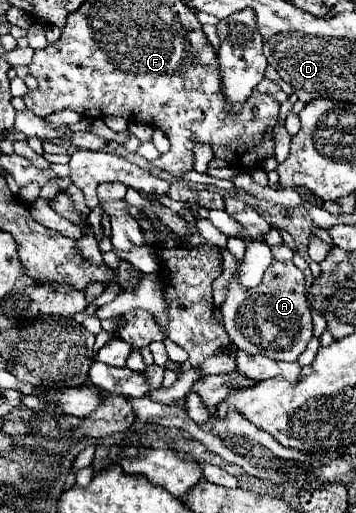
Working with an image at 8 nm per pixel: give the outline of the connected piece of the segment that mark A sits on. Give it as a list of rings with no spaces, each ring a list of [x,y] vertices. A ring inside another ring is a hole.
[[[275,260],[267,274],[263,274],[263,280],[257,288],[243,288],[239,286],[237,272],[229,280],[227,286],[227,298],[221,306],[223,314],[223,326],[231,338],[231,342],[239,350],[247,350],[247,354],[263,354],[271,360],[297,360],[301,352],[305,352],[307,342],[313,338],[313,320],[311,320],[311,308],[305,298],[305,274],[291,262],[279,262]],[[251,302],[251,308],[243,306]],[[259,326],[269,326],[269,332],[259,336]]]

